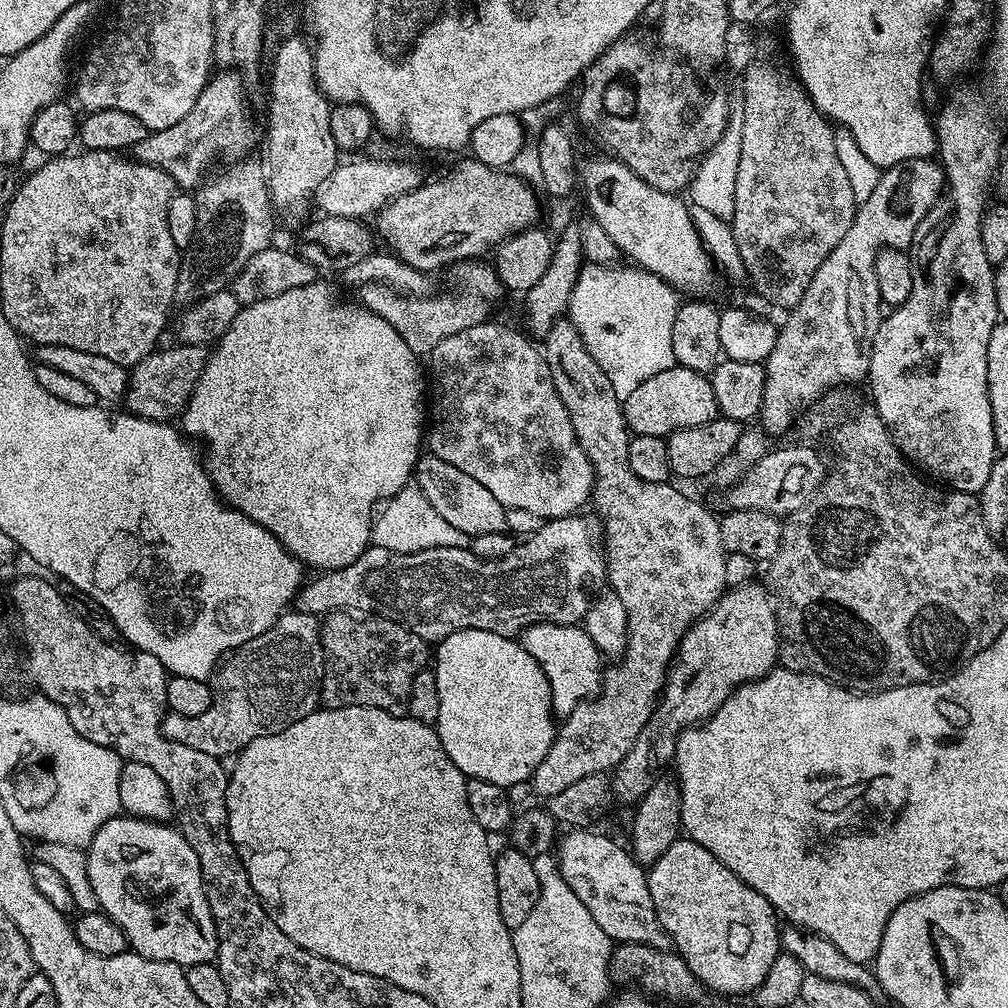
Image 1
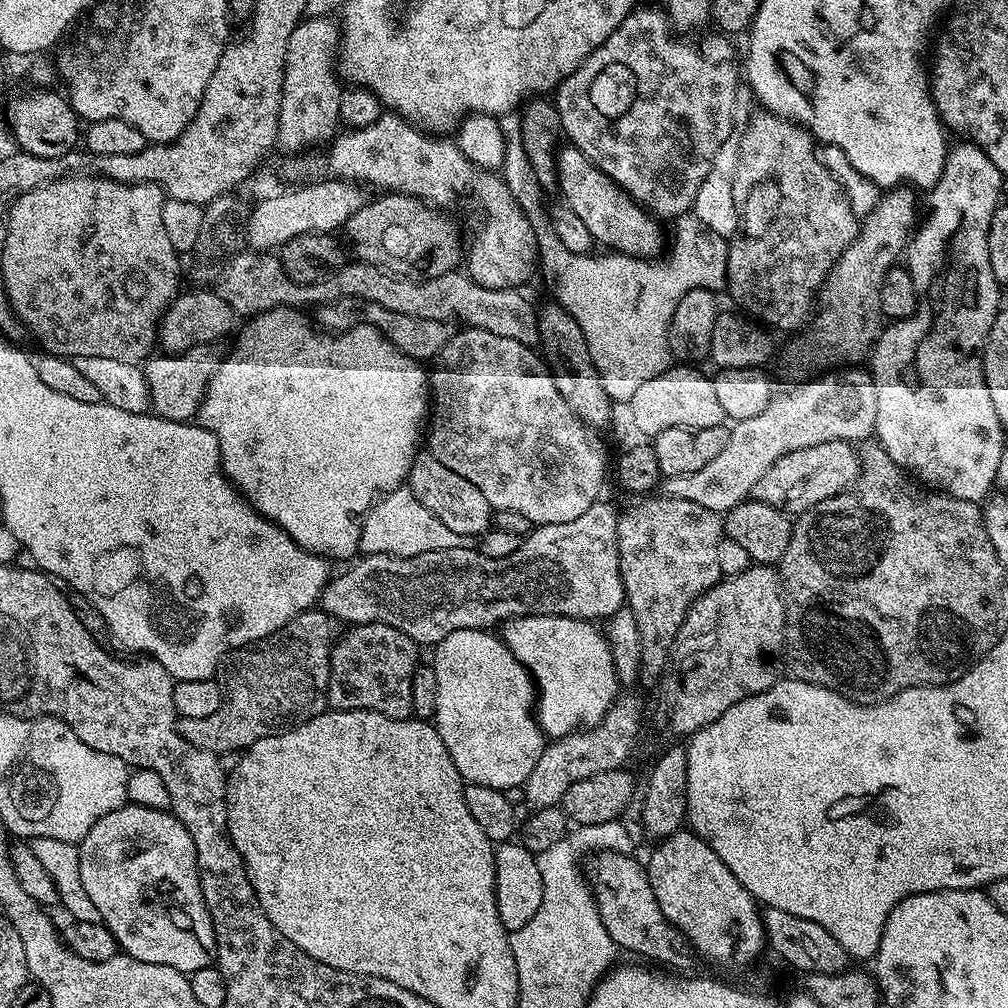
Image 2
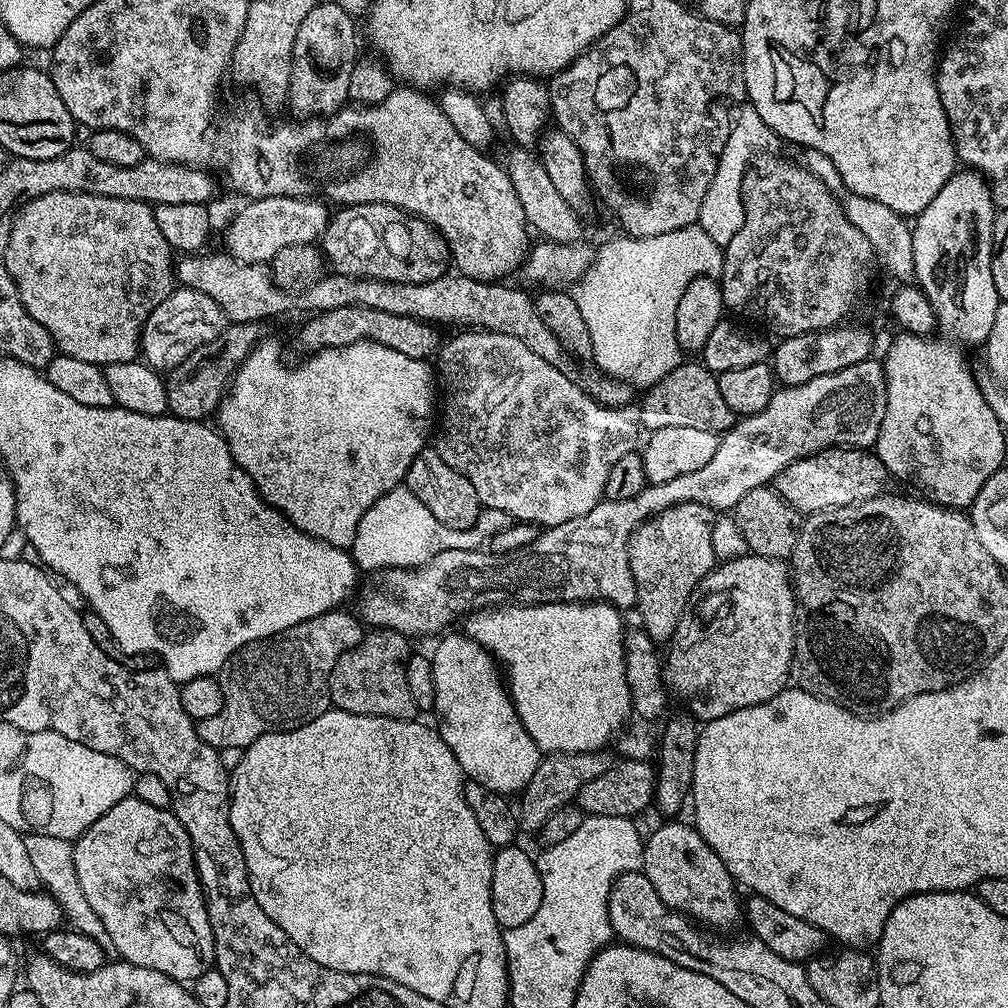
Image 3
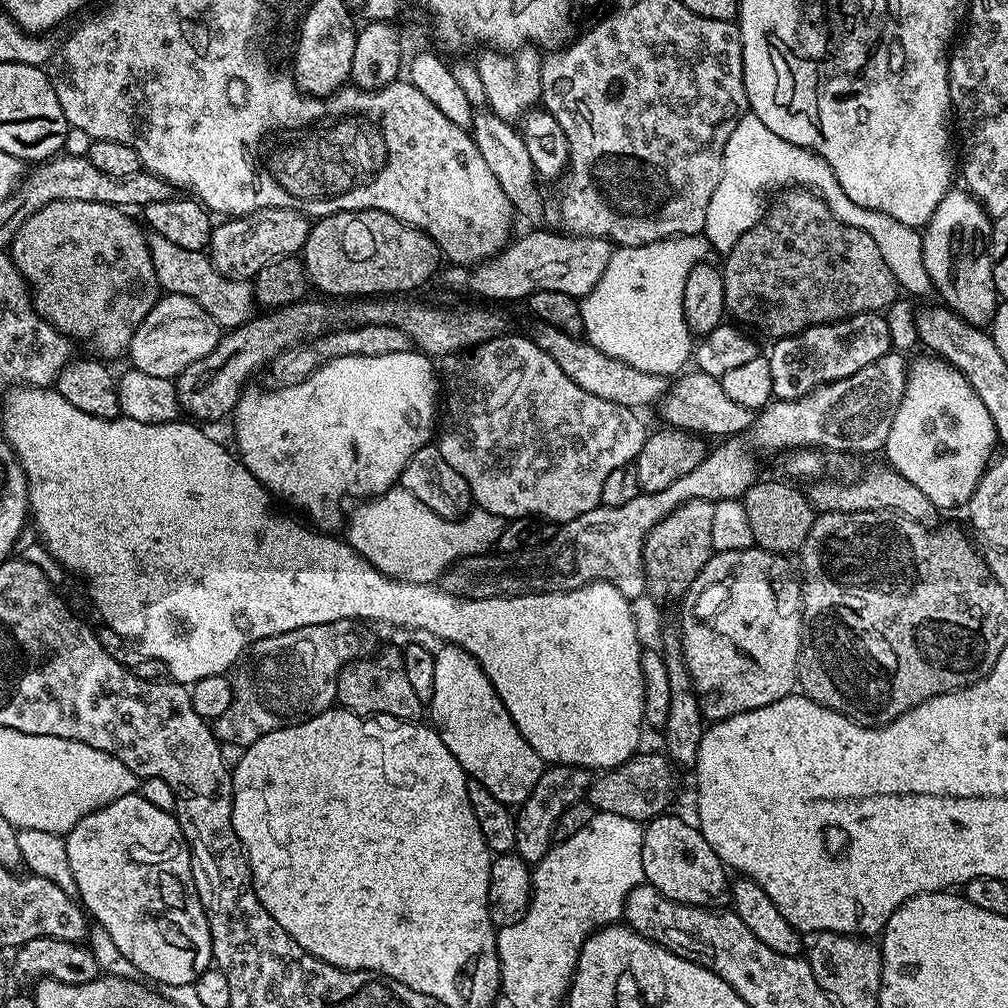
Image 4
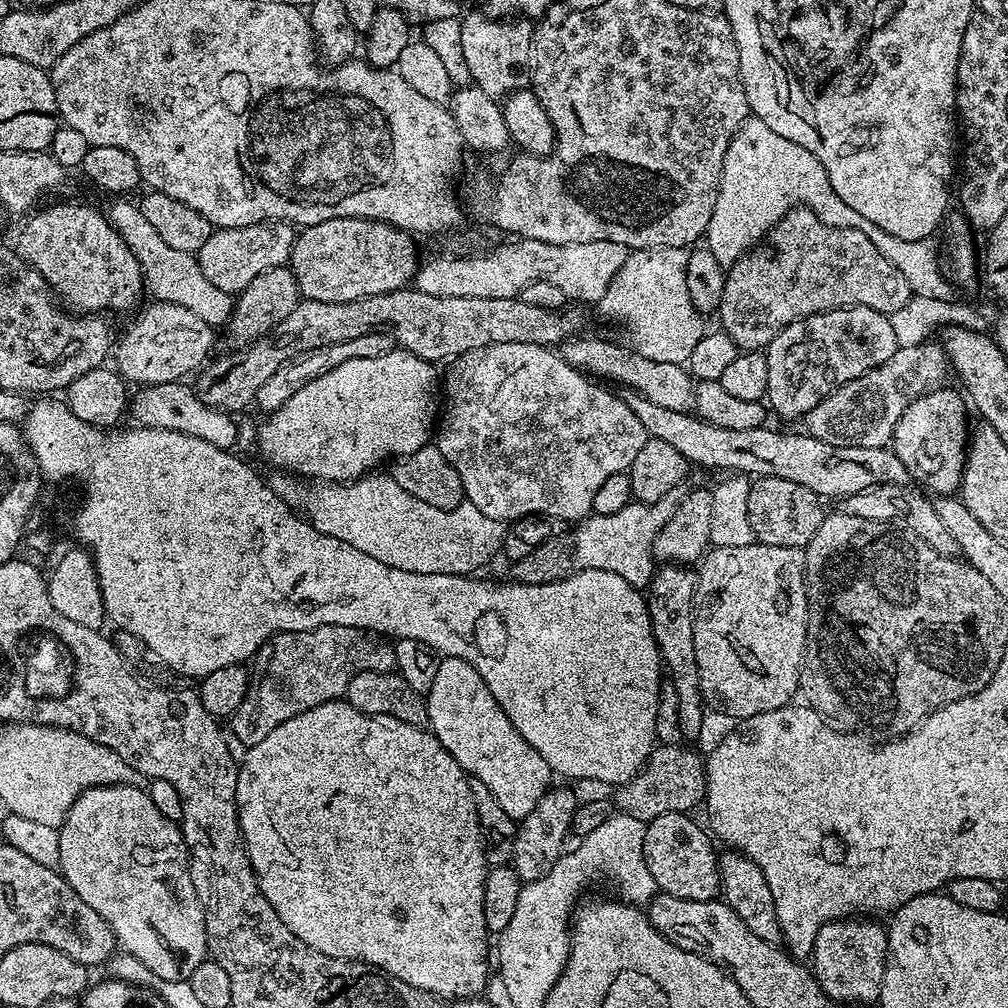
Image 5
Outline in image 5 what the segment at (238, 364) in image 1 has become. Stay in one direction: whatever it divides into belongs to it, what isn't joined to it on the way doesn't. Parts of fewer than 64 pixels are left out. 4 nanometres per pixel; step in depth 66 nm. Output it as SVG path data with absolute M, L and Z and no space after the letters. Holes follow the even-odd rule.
M393 350L382 358L354 358L350 362L342 362L342 366L338 366L334 370L314 378L306 386L302 386L302 390L298 390L298 394L294 394L294 398L290 398L267 417L268 421L260 428L260 452L273 464L271 466L273 469L307 478L312 482L351 482L359 480L360 477L369 475L375 469L372 467L379 460L388 460L391 456L403 458L412 455L433 439L434 425L438 420L438 404L437 401L436 404L432 401L435 396L438 396L438 372L436 376L436 372L432 368L435 367L429 361L403 350Z

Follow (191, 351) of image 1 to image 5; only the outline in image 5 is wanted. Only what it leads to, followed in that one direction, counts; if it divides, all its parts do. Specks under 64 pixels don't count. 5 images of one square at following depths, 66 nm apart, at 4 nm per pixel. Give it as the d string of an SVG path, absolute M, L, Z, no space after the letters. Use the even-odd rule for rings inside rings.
M414 286L386 294L370 294L350 302L301 299L294 311L261 340L254 341L243 351L224 354L228 356L221 360L213 359L199 373L200 381L194 388L206 406L237 414L243 408L253 407L259 388L274 375L278 366L322 346L334 346L338 342L350 342L350 338L362 338L362 334L381 332L392 339L393 345L429 362L451 362L470 350L482 350L502 342L526 342L552 348L585 331L584 316L579 310L576 306L546 310L530 306L530 302L522 302L519 298L438 298L434 294L422 294Z

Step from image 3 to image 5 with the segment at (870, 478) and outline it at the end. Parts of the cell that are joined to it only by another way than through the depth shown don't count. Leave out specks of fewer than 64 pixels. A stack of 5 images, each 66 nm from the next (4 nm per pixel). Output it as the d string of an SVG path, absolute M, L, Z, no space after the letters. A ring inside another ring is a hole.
M879 484L853 496L843 497L839 501L838 508L848 516L866 518L870 522L882 522L883 524L902 522L905 529L912 531L919 540L924 540L926 546L938 550L938 554L953 558L959 557L958 542L954 542L954 537L947 532L942 518L938 518L938 510L934 510L932 500L923 491L911 492L910 489L911 487L903 484Z

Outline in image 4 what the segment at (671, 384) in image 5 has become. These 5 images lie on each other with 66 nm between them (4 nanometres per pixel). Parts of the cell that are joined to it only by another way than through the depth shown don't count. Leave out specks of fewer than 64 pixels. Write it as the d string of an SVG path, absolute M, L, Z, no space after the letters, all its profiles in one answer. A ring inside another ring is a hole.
M543 322L535 325L537 328L530 332L530 338L558 366L562 366L562 374L570 378L570 382L578 382L582 390L597 395L598 398L606 398L606 402L614 402L618 406L626 406L633 410L659 405L668 391L670 384L665 377L658 374L646 374L646 370L634 370L634 366L626 366L626 362L618 362L618 358L610 358L610 354L602 354L587 339L580 336L570 336L558 330L553 324Z

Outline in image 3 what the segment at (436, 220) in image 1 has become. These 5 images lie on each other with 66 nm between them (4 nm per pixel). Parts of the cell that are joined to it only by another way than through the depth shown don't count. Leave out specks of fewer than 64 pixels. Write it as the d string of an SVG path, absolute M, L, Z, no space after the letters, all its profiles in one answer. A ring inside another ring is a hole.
M349 204L331 213L324 235L318 247L333 273L337 276L355 276L357 280L385 280L403 284L421 284L445 275L449 267L448 244L439 232L426 220L419 220L407 212L400 211L393 204Z

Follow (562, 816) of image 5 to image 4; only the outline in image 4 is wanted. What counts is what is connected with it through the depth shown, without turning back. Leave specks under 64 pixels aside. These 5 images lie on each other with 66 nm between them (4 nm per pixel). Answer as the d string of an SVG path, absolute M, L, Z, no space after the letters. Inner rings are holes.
M545 767L534 790L528 795L526 802L519 805L515 813L516 847L514 851L517 856L522 857L525 864L535 866L552 849L556 827L562 814L566 814L571 804L587 797L593 779L593 773L586 768Z

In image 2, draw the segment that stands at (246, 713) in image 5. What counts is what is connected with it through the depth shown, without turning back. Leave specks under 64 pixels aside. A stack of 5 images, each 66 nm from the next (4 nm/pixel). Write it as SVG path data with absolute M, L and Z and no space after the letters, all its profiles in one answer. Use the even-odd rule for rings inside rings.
M309 610L286 622L286 626L282 626L274 634L229 652L226 657L227 663L222 668L224 700L218 706L218 710L210 714L210 718L180 720L178 727L182 738L186 738L190 746L198 746L198 750L217 754L240 752L247 750L251 744L262 738L277 736L279 732L296 728L305 720L321 716L328 708L330 657L332 657L334 637L337 635L336 628L338 628L338 621L332 616L327 616L325 612L319 610Z

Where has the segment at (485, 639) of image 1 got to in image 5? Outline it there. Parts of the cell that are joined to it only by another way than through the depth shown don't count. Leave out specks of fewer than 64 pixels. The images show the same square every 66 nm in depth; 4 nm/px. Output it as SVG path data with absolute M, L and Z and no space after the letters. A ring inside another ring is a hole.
M453 656L440 660L434 686L426 694L428 705L427 727L436 735L438 742L452 755L454 762L462 766L469 776L483 782L486 790L498 798L498 806L520 821L534 810L538 798L548 793L550 777L553 775L546 758L514 730L510 718L494 702L494 694L486 690L486 682L465 660Z

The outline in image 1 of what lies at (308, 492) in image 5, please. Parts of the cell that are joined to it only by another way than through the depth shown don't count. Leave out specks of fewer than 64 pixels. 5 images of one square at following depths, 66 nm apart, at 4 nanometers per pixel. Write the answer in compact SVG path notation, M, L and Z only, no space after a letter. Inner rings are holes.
M409 482L375 513L372 521L372 544L391 552L420 552L423 548L468 548L470 537L450 526L430 506L422 490L415 483Z

